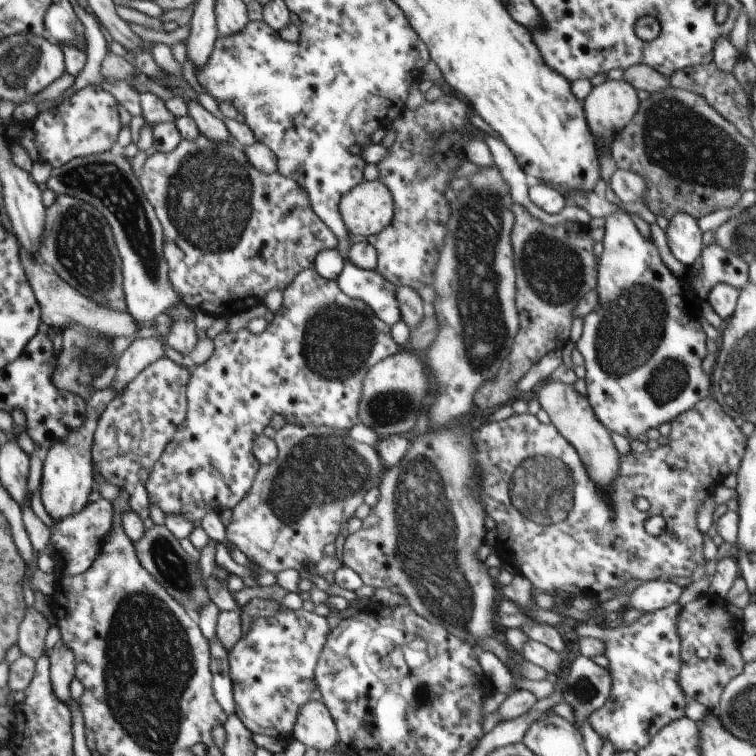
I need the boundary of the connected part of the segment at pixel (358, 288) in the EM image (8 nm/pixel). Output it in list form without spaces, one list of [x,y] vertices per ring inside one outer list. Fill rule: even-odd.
[[[346,260],[337,284],[344,294],[362,300],[366,306],[372,308],[374,314],[388,326],[402,320],[400,306],[396,302],[397,286],[378,271],[362,270]]]

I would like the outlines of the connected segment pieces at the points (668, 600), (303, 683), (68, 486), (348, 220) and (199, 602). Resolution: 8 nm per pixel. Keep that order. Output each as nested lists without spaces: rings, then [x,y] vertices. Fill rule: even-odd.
[[[646,581],[630,594],[630,606],[651,613],[677,603],[683,588],[671,581]]]
[[[280,606],[279,611],[270,618],[252,618],[250,632],[244,638],[240,637],[228,651],[228,660],[236,707],[235,714],[253,735],[272,736],[283,746],[293,738],[292,730],[297,723],[300,708],[310,700],[321,700],[314,670],[329,632],[330,626],[326,617],[304,608],[292,610]]]
[[[112,386],[97,390],[92,394],[92,398],[86,401],[86,424],[82,424],[82,428],[70,434],[68,439],[52,444],[50,450],[47,450],[48,456],[46,456],[44,468],[42,468],[40,492],[42,504],[54,523],[62,518],[74,516],[89,506],[89,496],[96,486],[91,454],[94,433],[98,418],[116,396],[118,396],[118,392]]]
[[[364,180],[342,196],[338,212],[349,233],[375,235],[392,220],[393,198],[380,180]]]
[[[166,524],[154,525],[154,527],[146,529],[142,538],[138,542],[134,542],[134,546],[142,568],[146,568],[158,580],[158,584],[162,584],[166,592],[169,592],[178,604],[182,604],[182,607],[194,608],[196,612],[199,612],[204,604],[211,601],[208,586],[202,584],[204,576],[200,572],[200,567],[184,551],[180,545],[180,539],[168,530]]]

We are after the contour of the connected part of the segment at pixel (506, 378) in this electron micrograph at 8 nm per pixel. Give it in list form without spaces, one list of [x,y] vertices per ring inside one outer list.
[[[513,203],[512,214],[514,224],[511,232],[512,250],[514,250],[514,271],[516,272],[516,296],[515,305],[519,314],[519,330],[514,336],[514,344],[507,356],[502,370],[488,382],[488,388],[478,390],[478,396],[474,396],[474,402],[480,410],[490,410],[496,406],[511,403],[519,394],[516,384],[527,373],[531,366],[538,364],[543,356],[552,350],[563,349],[569,341],[570,327],[574,320],[574,308],[576,304],[596,288],[597,268],[596,258],[592,251],[595,244],[590,236],[588,225],[576,221],[566,221],[555,226],[542,223],[519,203]]]

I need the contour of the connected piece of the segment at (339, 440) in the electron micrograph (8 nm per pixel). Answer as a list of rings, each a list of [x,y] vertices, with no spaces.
[[[287,422],[282,428],[276,431],[274,436],[274,442],[278,446],[279,455],[276,457],[274,462],[270,464],[261,464],[256,476],[254,477],[254,482],[250,487],[250,490],[246,493],[246,496],[236,504],[232,509],[232,520],[230,524],[225,527],[227,540],[239,548],[247,556],[250,562],[258,564],[262,572],[281,572],[287,568],[294,568],[294,570],[305,570],[306,564],[318,564],[322,560],[322,555],[324,552],[324,546],[335,542],[336,536],[338,536],[342,526],[346,526],[348,520],[354,518],[354,514],[357,508],[364,503],[364,494],[372,487],[380,484],[380,478],[382,474],[387,469],[383,466],[380,456],[378,456],[378,450],[375,447],[354,440],[350,437],[350,440],[346,442],[346,431],[339,431],[336,428],[328,428],[328,426],[298,426],[298,424],[290,424]]]

